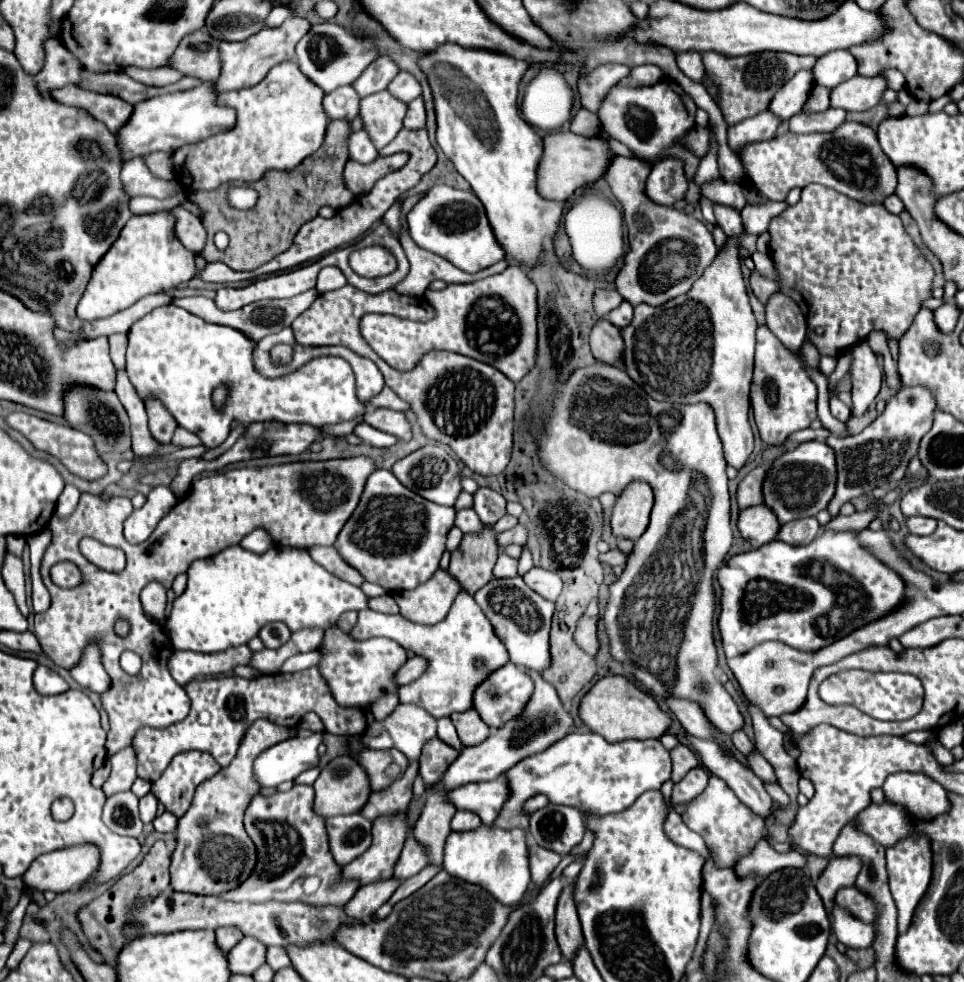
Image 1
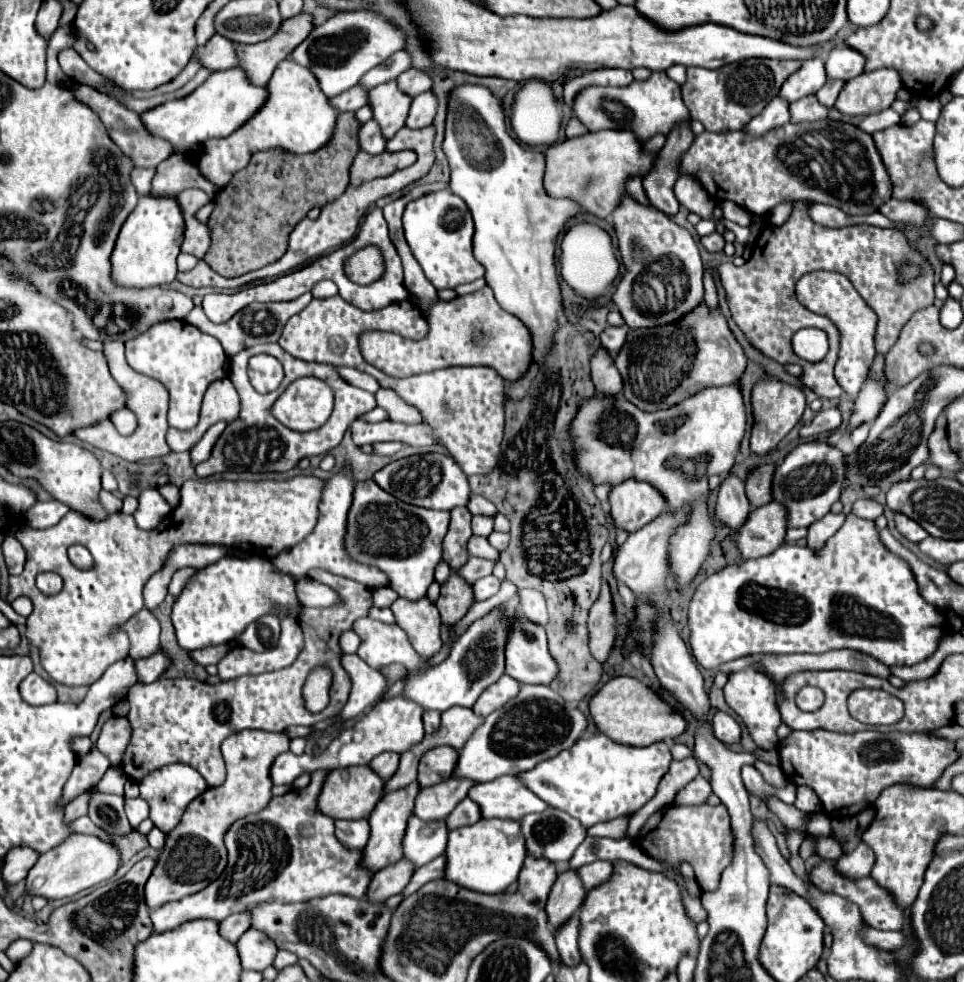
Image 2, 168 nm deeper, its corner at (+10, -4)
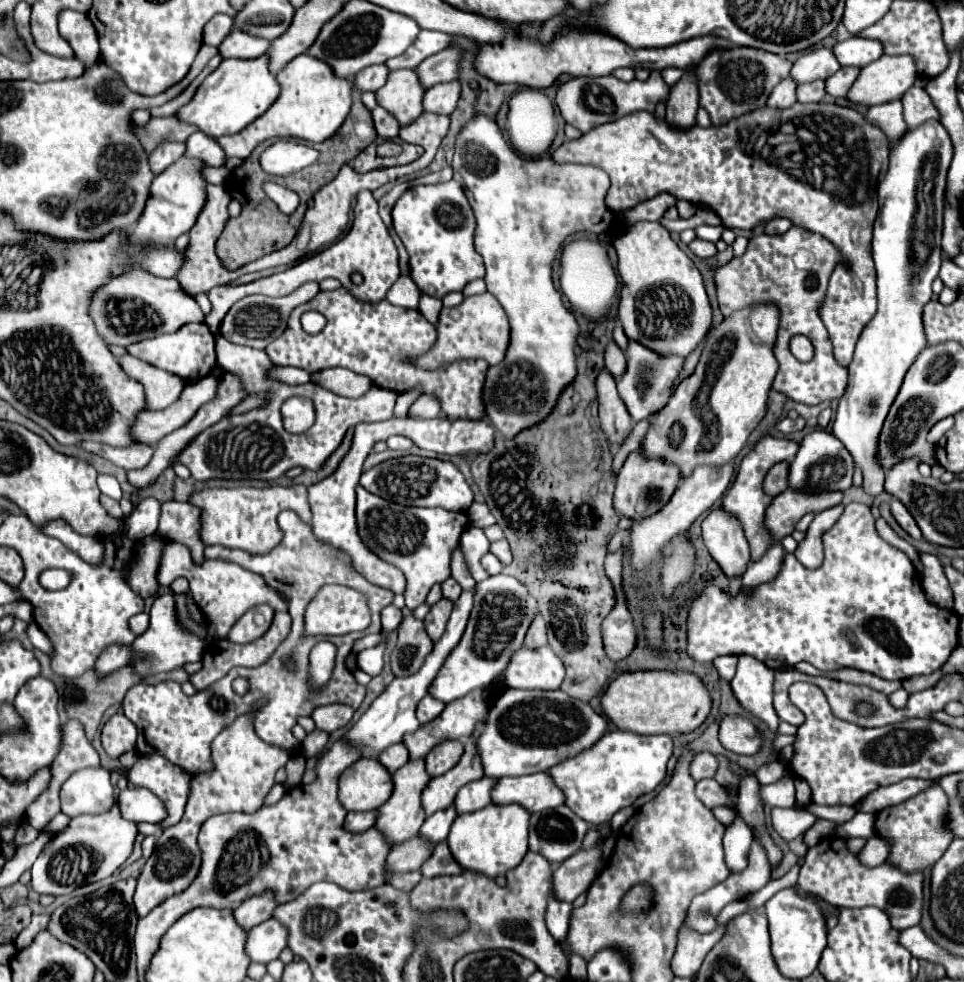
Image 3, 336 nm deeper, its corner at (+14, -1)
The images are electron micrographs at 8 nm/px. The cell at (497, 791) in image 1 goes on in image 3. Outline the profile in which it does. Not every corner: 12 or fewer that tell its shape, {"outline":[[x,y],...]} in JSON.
{"outline":[[548,773],[502,777],[496,805],[518,803],[530,813],[564,805]]}

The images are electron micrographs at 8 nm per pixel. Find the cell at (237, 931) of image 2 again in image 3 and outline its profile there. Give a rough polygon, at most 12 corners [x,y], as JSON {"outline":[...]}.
{"outline":[[274,893],[246,899],[234,917],[248,929],[268,921],[278,903]]}

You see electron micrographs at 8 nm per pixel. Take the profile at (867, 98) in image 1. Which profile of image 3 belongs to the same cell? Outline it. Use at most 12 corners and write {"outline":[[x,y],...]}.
{"outline":[[882,55],[862,67],[852,103],[900,99],[918,79],[910,55]]}

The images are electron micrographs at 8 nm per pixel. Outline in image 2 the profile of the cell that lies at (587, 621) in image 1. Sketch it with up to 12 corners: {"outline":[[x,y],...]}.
{"outline":[[606,584],[588,612],[590,654],[604,662],[616,638]]}

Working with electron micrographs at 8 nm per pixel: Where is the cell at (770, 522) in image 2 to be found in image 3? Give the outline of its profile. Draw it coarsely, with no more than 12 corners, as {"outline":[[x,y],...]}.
{"outline":[[786,489],[766,511],[774,539],[794,531],[806,513],[842,503],[842,491],[802,493]]}

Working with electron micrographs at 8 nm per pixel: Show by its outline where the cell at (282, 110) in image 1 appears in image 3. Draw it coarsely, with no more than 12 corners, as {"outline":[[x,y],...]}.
{"outline":[[318,57],[278,73],[282,93],[240,133],[218,139],[246,159],[272,137],[326,141],[356,93]]}

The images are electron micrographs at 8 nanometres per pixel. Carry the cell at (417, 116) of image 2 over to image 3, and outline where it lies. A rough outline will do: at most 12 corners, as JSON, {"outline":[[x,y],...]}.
{"outline":[[460,81],[426,89],[424,111],[450,115]]}

